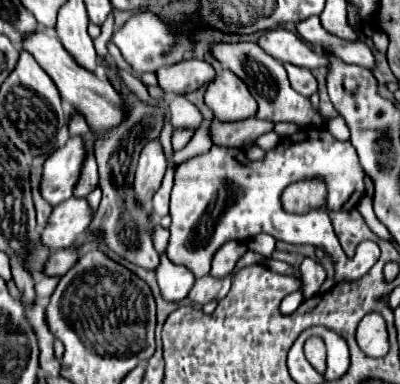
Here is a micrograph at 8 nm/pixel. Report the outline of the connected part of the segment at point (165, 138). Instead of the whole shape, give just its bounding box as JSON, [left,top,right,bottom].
[159,119,174,164]

